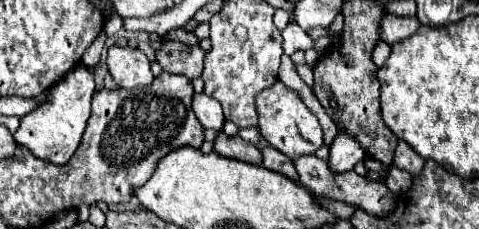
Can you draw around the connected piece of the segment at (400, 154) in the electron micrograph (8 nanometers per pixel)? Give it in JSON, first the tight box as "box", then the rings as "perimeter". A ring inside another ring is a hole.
{"box":[394,142,424,176],"perimeter":[[[400,142],[396,146],[396,152],[394,152],[394,166],[416,176],[424,168],[424,158],[418,156],[406,142]]]}

